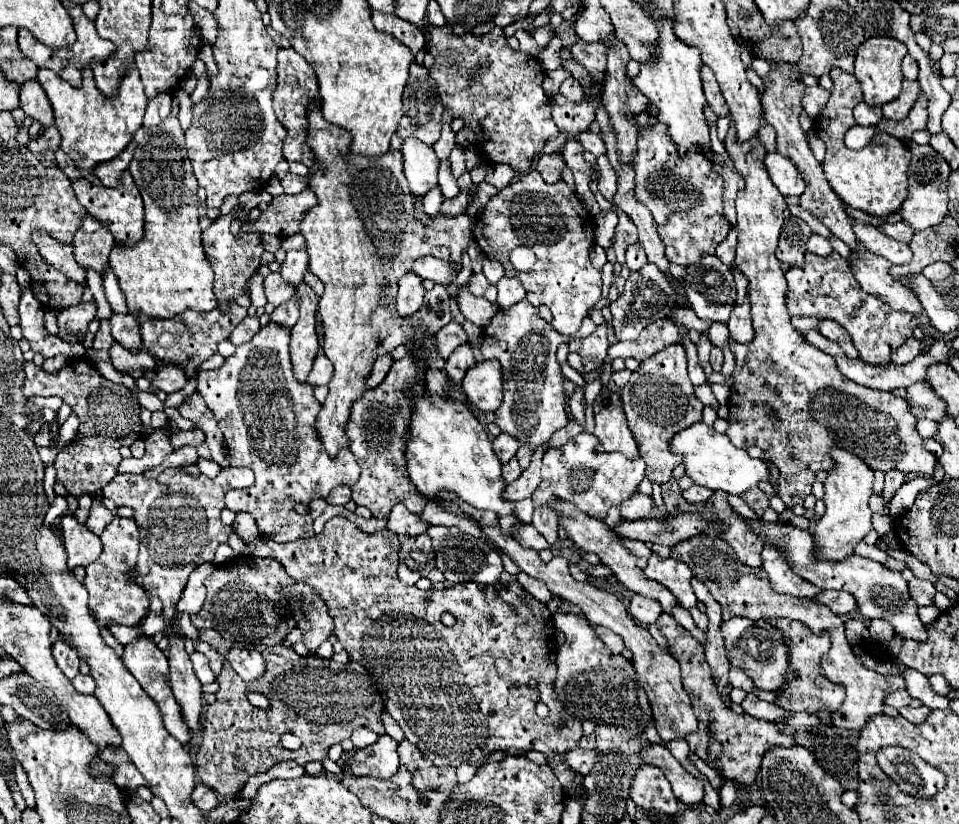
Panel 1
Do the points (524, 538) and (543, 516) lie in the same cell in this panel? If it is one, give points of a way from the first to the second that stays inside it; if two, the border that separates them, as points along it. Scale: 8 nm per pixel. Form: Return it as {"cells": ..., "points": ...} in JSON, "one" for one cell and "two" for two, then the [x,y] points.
{"cells":"two","points":[[531,524],[554,548]]}

